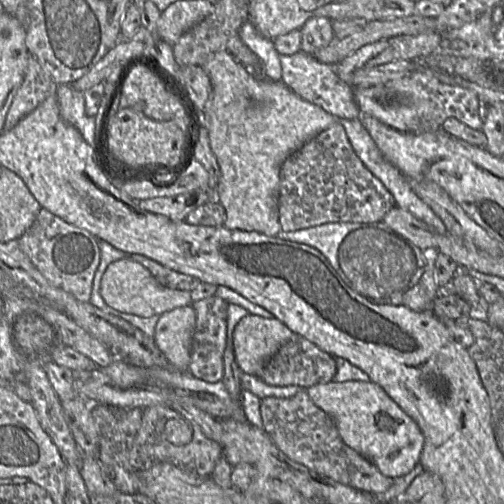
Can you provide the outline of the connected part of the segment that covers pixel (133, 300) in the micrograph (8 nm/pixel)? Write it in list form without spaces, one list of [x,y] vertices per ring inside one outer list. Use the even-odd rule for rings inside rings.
[[[128,258],[108,265],[100,282],[100,293],[112,308],[141,317],[161,315],[178,307],[192,305],[191,292],[160,285],[142,264]]]

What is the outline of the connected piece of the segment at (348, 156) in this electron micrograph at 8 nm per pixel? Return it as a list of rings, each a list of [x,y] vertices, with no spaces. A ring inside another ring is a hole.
[[[339,121],[289,155],[280,169],[278,212],[284,232],[331,222],[380,222],[394,205],[392,194],[355,153]]]

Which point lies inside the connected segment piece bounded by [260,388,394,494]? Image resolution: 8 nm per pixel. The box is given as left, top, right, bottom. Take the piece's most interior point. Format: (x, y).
(304, 433)

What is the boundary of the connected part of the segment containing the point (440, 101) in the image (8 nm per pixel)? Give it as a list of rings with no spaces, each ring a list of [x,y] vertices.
[[[417,66],[405,77],[383,86],[352,87],[354,100],[362,115],[377,118],[387,126],[403,132],[439,132],[444,121],[455,118],[470,128],[481,130],[485,103],[476,93],[458,85],[441,82],[428,66]]]

